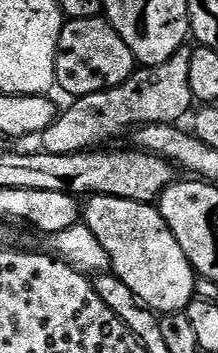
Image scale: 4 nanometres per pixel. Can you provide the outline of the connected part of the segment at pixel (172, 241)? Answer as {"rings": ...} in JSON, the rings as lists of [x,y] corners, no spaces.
{"rings":[[[110,195],[88,197],[83,206],[83,222],[95,238],[102,243],[110,262],[110,269],[121,281],[127,282],[131,294],[135,294],[145,307],[158,314],[183,312],[195,299],[197,275],[190,260],[179,246],[178,239],[171,234],[160,209],[153,204],[131,202],[129,199],[111,198]]]}

